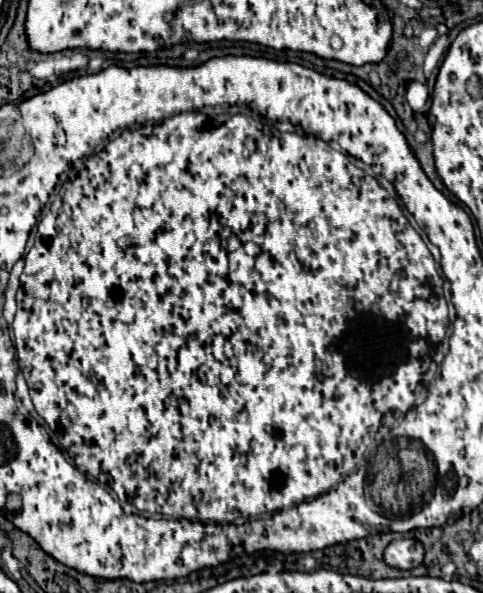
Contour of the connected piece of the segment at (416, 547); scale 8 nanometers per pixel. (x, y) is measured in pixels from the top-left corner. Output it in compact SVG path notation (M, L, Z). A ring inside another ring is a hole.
M414 537L392 541L384 551L384 561L396 569L414 569L424 559L424 547Z

